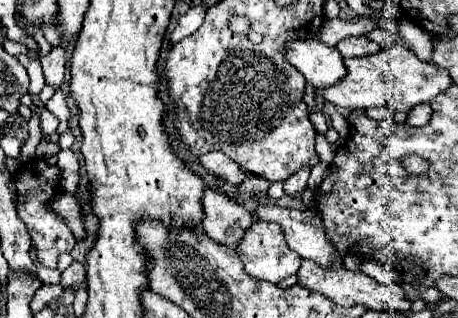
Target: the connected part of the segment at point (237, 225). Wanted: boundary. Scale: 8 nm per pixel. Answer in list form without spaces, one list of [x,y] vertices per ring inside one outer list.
[[[217,188],[205,190],[201,198],[201,206],[205,214],[201,222],[203,232],[215,242],[225,244],[225,246],[235,248],[239,240],[243,238],[243,232],[253,222],[251,212],[243,204],[235,202],[231,196],[227,196],[225,192]]]

